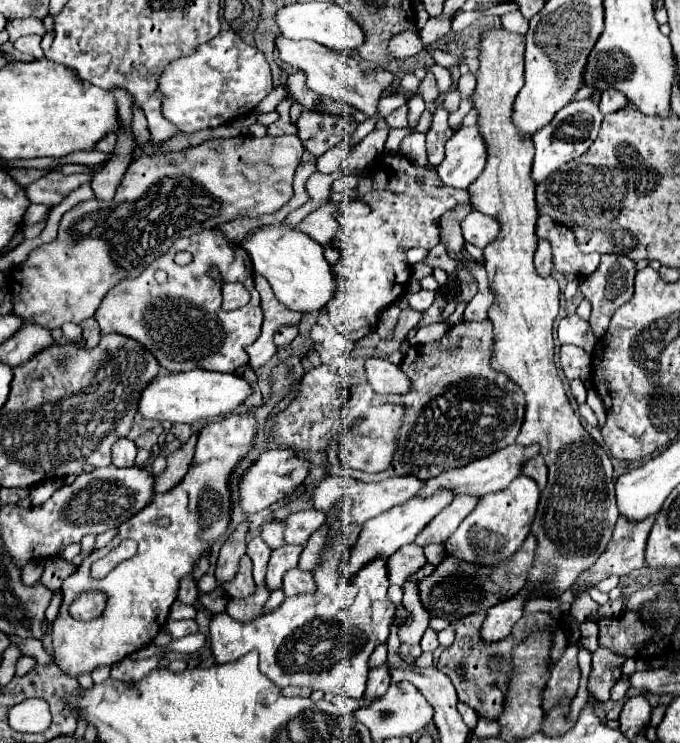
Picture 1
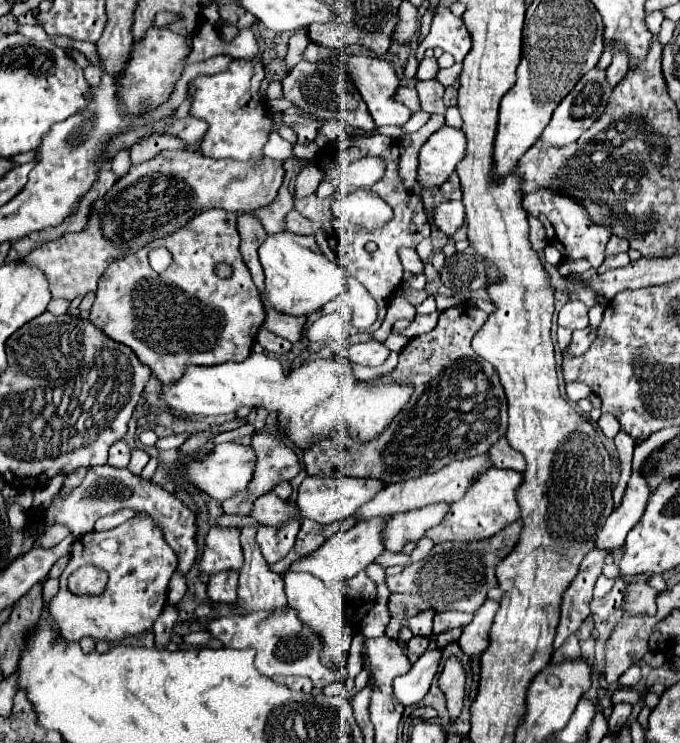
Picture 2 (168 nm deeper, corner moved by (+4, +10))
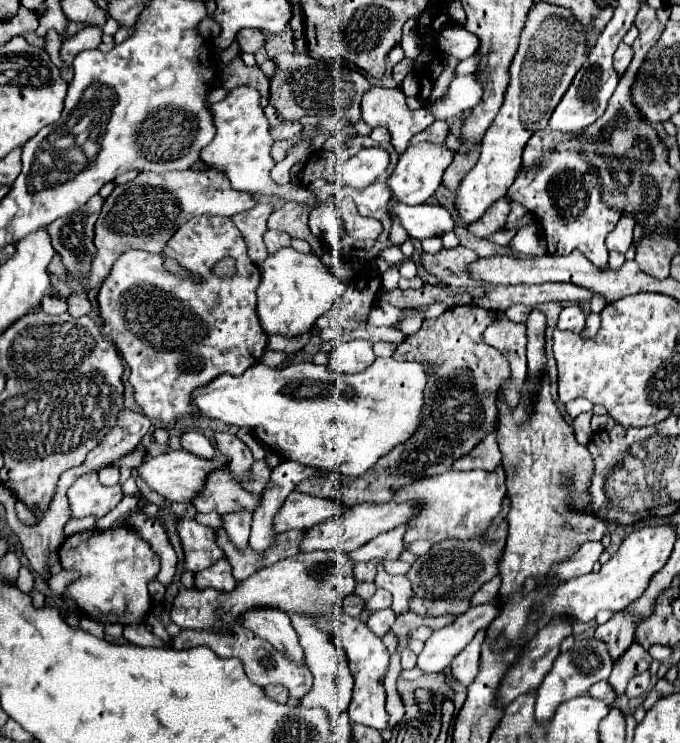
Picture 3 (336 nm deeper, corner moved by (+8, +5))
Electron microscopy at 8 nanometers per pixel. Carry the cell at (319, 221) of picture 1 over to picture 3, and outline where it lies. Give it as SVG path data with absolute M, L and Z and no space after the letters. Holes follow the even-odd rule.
M283 204L283 208L275 210L269 218L271 230L283 230L293 238L308 241L317 256L321 255L318 250L318 237L314 236L308 226L308 216L311 209L303 204Z

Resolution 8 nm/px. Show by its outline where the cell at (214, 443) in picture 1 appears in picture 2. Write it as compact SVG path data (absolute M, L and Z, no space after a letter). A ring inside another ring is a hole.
M139 511L135 517L131 517L129 521L125 521L123 525L119 525L111 531L101 531L101 533L91 531L73 543L71 561L59 577L61 587L59 587L59 593L53 597L53 601L49 603L49 613L57 625L59 635L67 643L77 643L83 637L91 637L93 641L111 643L111 641L119 641L119 639L125 639L131 635L139 635L153 627L155 619L161 615L163 607L167 605L167 585L169 585L169 579L175 573L175 569L177 569L177 555L167 545L165 537L161 535L161 529L155 525L155 521L151 521L151 517L147 513ZM81 565L95 565L109 573L109 583L107 583L107 589L103 595L99 595L99 597L73 595L67 589L69 573L79 569Z

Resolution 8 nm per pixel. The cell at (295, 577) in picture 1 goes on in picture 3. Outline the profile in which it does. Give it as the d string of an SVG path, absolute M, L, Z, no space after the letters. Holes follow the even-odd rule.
M293 614L291 616L293 628L299 634L299 642L305 650L305 658L307 658L307 666L313 674L313 688L309 694L305 694L297 706L301 708L323 708L327 712L327 716L333 720L337 718L341 712L345 712L351 704L351 694L353 694L353 676L349 672L347 666L347 658L345 654L337 652L337 648L333 646L331 638L327 638L325 632L315 628L315 622L311 622L311 618L305 618L301 614Z

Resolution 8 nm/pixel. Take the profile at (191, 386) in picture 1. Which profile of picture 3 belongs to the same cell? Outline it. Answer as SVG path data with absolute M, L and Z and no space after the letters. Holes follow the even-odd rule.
M377 358L365 372L335 374L313 362L291 364L285 368L269 368L259 362L239 378L229 374L215 378L209 386L195 390L193 396L195 406L203 416L251 428L263 444L273 444L269 448L275 448L275 452L287 460L343 476L361 476L375 466L383 454L389 454L389 450L407 442L407 438L419 430L419 422L423 420L423 392L435 368L435 364Z

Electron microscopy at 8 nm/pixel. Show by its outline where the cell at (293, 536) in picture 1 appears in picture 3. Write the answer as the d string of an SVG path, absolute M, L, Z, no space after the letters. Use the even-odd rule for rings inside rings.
M229 466L213 470L207 476L203 492L195 498L193 506L197 512L239 512L239 510L255 510L259 504L259 496L243 490L239 482L233 478Z

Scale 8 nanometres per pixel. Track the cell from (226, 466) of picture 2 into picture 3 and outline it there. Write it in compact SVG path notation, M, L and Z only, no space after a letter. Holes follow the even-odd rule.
M171 450L171 452L165 452L157 458L149 458L145 460L139 468L137 468L137 474L139 478L149 486L153 488L155 492L159 492L161 496L165 496L167 500L171 502L191 502L199 490L203 488L203 482L207 478L207 474L213 470L213 468L223 468L227 462L219 462L219 460L203 460L203 458L197 458L193 456L191 452L187 450Z

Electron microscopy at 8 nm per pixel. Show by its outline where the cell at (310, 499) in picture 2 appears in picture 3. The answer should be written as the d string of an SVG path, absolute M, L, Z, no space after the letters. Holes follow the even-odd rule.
M293 492L285 498L283 506L279 508L279 514L275 514L275 530L287 532L287 530L307 530L319 522L325 522L327 518L333 518L337 514L343 514L347 508L339 502L331 502L325 498L313 498L301 492Z

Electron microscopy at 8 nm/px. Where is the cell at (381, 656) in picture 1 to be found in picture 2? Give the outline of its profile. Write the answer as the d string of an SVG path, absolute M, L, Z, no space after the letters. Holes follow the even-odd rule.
M364 666L361 672L355 678L354 689L348 695L348 699L350 702L353 700L353 697L367 685L369 677L370 677L369 669L366 666Z

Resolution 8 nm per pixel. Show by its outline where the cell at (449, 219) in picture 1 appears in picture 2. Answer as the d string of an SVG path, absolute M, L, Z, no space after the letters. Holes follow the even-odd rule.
M453 173L443 185L441 185L441 195L445 199L461 199L461 189L459 189L459 177Z

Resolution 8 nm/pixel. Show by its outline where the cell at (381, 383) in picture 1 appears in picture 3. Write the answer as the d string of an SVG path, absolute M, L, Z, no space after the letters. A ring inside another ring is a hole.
M351 340L333 346L333 350L329 352L327 368L333 372L355 374L367 370L373 364L373 360L375 354L373 354L373 344L369 340Z

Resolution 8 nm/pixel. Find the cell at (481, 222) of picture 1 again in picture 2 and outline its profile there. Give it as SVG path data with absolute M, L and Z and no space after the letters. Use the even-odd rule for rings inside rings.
M443 201L435 205L433 223L439 227L441 233L453 235L465 223L465 209L461 201Z

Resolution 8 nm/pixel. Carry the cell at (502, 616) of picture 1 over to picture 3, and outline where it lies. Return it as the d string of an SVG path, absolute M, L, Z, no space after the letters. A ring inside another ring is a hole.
M479 630L475 638L463 648L463 652L459 652L451 662L451 678L463 686L469 686L479 672L479 656L483 640L485 640L485 630Z

